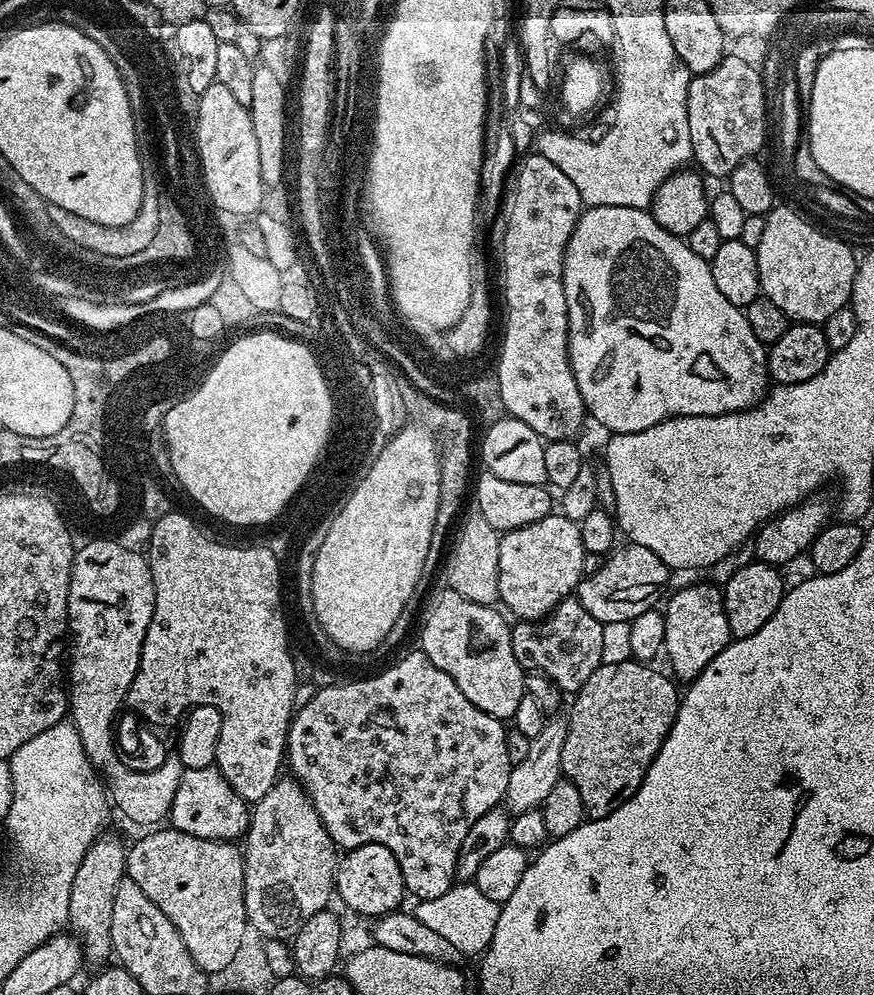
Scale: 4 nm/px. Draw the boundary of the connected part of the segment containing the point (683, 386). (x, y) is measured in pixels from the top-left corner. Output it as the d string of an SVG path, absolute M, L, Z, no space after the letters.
M626 206L585 207L564 251L562 286L566 290L570 366L574 370L574 378L584 399L587 415L591 419L593 416L602 427L609 428L609 433L650 430L650 426L663 420L673 420L675 416L717 416L727 412L742 412L759 404L765 395L770 384L766 348L758 342L758 338L754 338L754 330L750 330L750 322L744 317L744 309L734 306L734 302L730 302L718 290L711 263L698 258L698 254L690 250L687 239L662 230L651 211Z

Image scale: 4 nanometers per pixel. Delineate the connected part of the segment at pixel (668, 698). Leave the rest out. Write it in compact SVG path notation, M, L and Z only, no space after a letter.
M636 659L613 664L600 664L590 674L580 691L575 693L572 717L567 717L568 733L562 749L561 770L563 779L578 788L582 796L585 817L597 820L608 816L622 802L626 802L642 786L648 767L654 762L662 742L668 737L676 712L680 708L681 693L671 675L662 673L651 663L640 663Z

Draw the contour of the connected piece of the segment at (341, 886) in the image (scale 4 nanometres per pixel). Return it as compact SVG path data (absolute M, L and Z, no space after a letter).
M367 844L349 848L339 857L334 889L338 900L341 900L352 912L360 916L379 918L388 912L395 912L406 900L406 889L398 858L381 844Z

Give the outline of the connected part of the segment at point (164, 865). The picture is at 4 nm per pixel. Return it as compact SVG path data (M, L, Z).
M171 826L149 831L136 845L128 848L127 879L134 881L174 922L182 942L203 972L225 969L233 961L242 940L250 935L244 901L244 854L226 840L194 838Z

